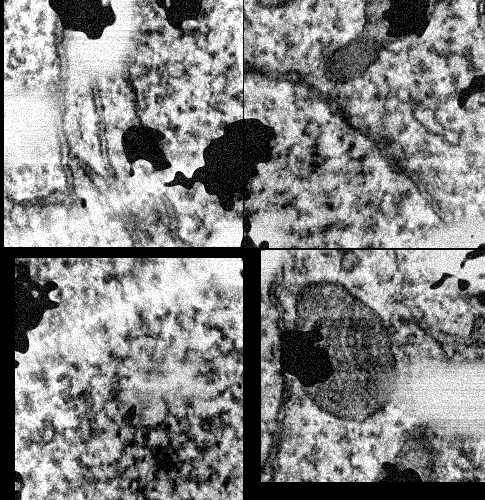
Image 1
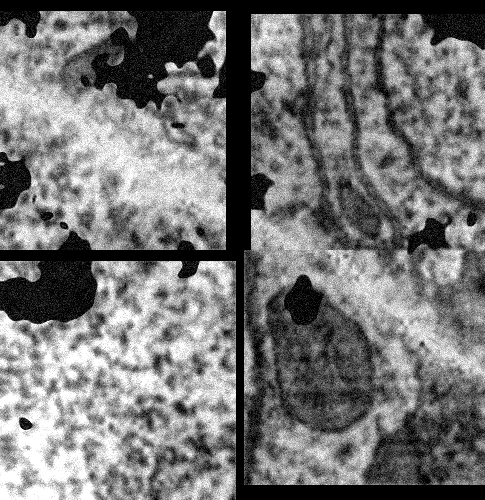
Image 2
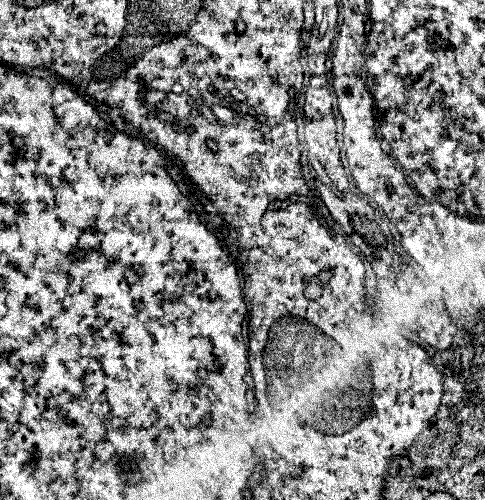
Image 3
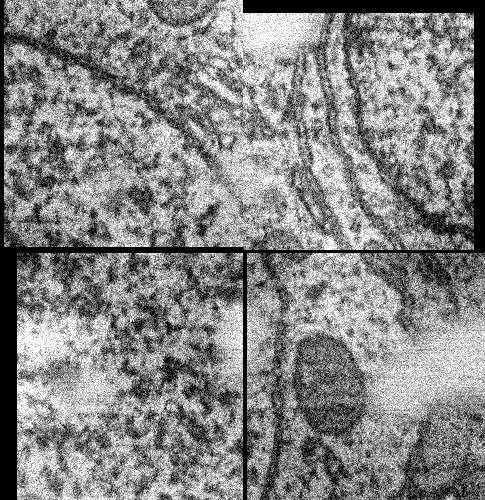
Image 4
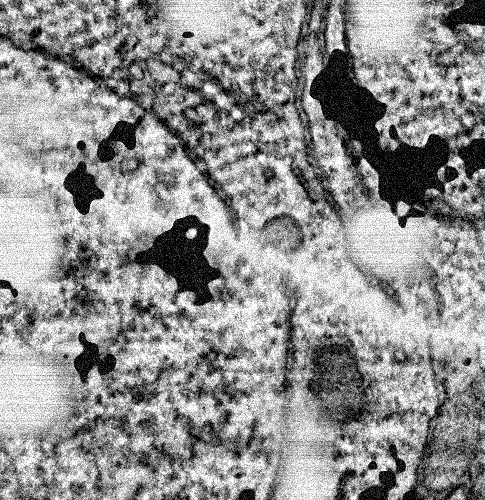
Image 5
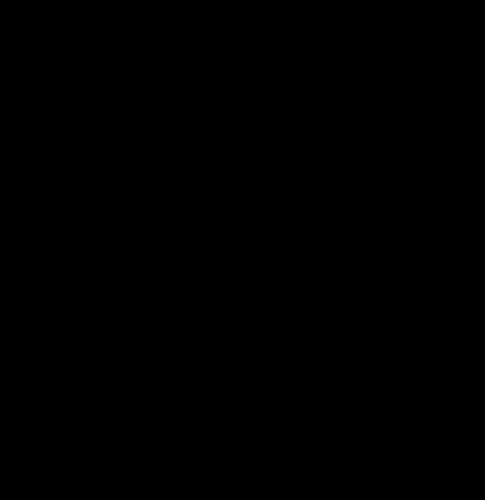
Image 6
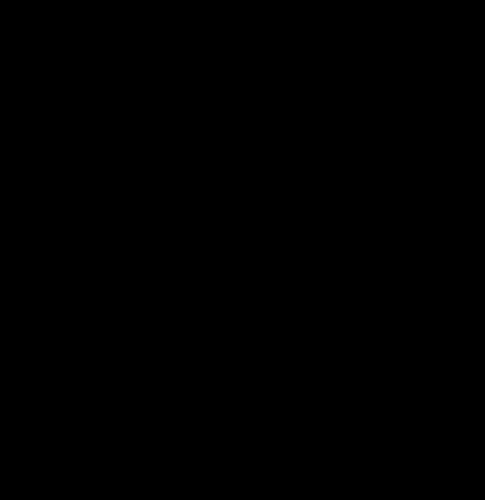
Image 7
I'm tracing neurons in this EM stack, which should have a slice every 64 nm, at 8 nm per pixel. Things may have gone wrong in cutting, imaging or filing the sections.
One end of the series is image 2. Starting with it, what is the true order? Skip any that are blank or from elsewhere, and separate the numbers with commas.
2, 1, 3, 4, 5

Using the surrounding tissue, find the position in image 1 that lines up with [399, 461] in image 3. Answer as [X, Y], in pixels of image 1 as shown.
[421, 445]

